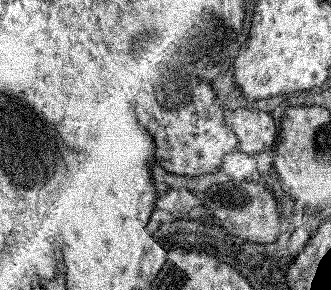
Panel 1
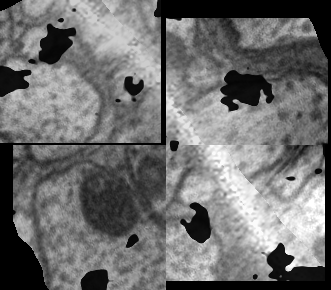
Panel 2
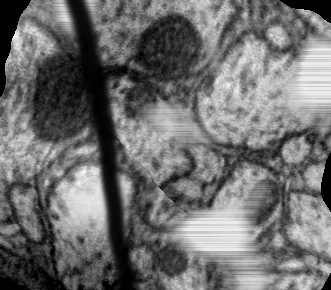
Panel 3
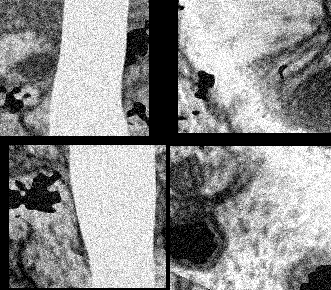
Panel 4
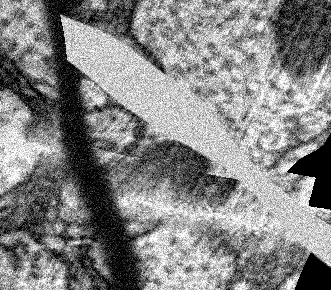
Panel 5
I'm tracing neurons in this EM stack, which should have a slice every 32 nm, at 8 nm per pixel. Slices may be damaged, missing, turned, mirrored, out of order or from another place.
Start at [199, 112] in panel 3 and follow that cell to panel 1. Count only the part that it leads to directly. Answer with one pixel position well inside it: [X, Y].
[291, 40]

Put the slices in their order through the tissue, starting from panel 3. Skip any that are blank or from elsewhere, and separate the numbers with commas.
3, 2, 5, 1, 4

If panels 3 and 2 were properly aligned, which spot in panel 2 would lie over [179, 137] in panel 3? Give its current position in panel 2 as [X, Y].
[127, 120]

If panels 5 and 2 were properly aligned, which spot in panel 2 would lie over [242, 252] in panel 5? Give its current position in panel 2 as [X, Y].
[40, 168]

